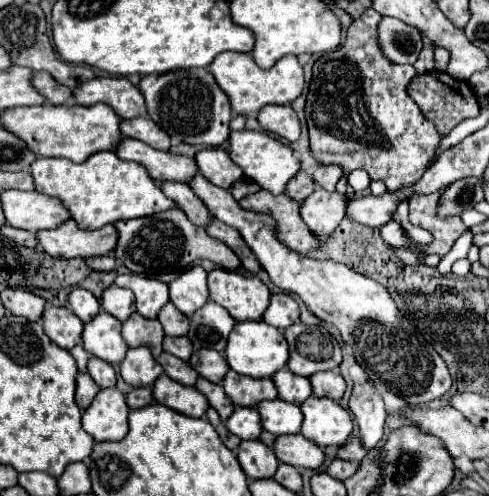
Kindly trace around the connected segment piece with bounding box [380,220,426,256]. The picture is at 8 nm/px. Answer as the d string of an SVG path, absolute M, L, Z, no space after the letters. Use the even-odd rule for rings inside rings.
M394 220L388 222L388 224L384 224L384 226L380 228L380 234L382 234L382 238L384 238L390 246L394 246L394 248L408 250L408 252L414 252L414 254L418 254L418 256L426 256L418 246L410 244L410 240L404 236L404 230L402 230Z

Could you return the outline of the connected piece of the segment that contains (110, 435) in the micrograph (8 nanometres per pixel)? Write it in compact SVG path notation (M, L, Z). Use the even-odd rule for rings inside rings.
M118 388L100 390L82 414L82 428L96 442L118 442L128 434L128 410L124 394Z

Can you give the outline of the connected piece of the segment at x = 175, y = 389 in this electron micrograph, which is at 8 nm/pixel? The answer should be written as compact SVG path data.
M162 374L154 386L152 386L154 400L158 404L164 404L184 416L192 418L202 418L206 410L210 408L208 400L204 394L200 394L194 386L184 386L176 380L170 380L166 374Z

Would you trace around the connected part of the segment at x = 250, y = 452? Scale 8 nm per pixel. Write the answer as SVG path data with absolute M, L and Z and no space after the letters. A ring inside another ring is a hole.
M260 440L242 442L238 446L238 462L240 462L242 470L246 472L246 476L252 480L272 478L278 468L278 460L276 460L272 448L268 448Z

